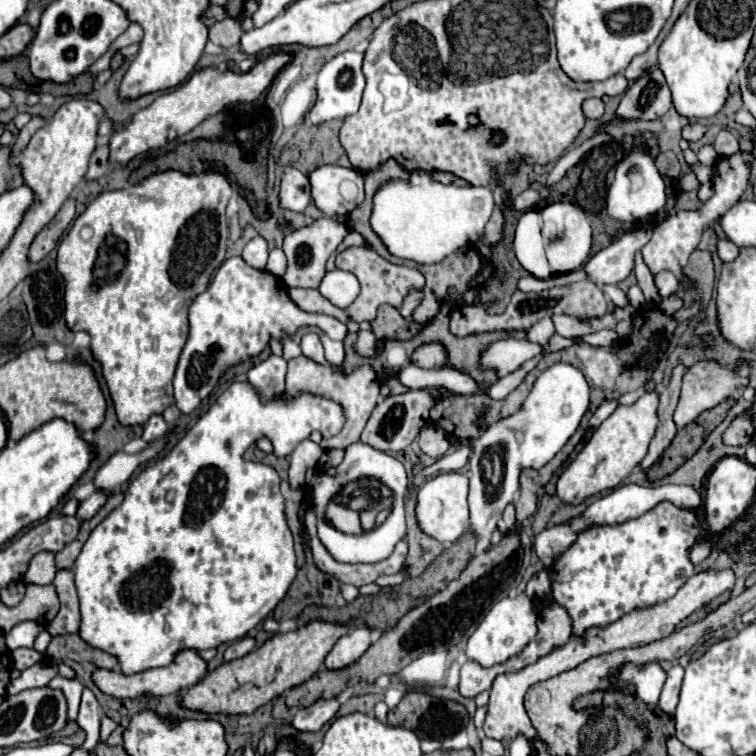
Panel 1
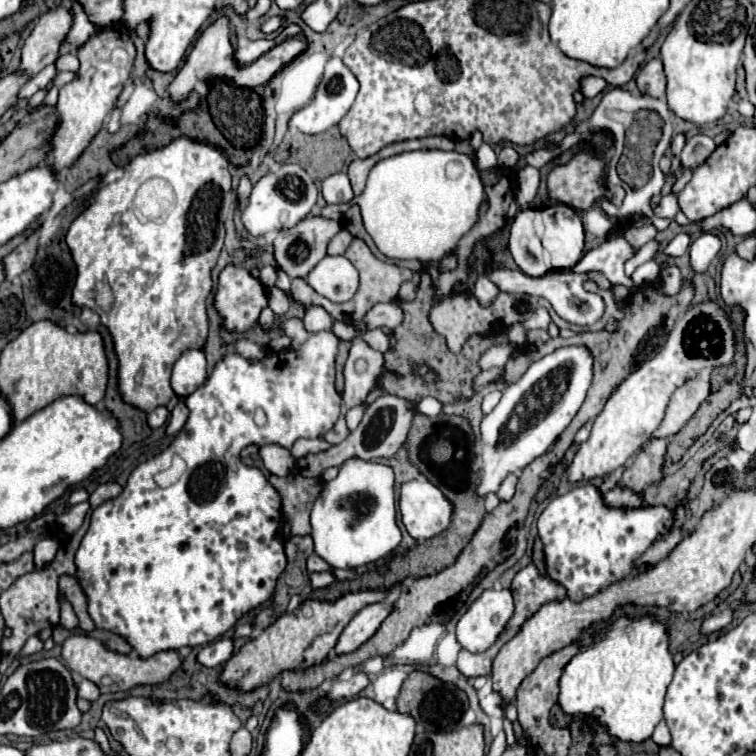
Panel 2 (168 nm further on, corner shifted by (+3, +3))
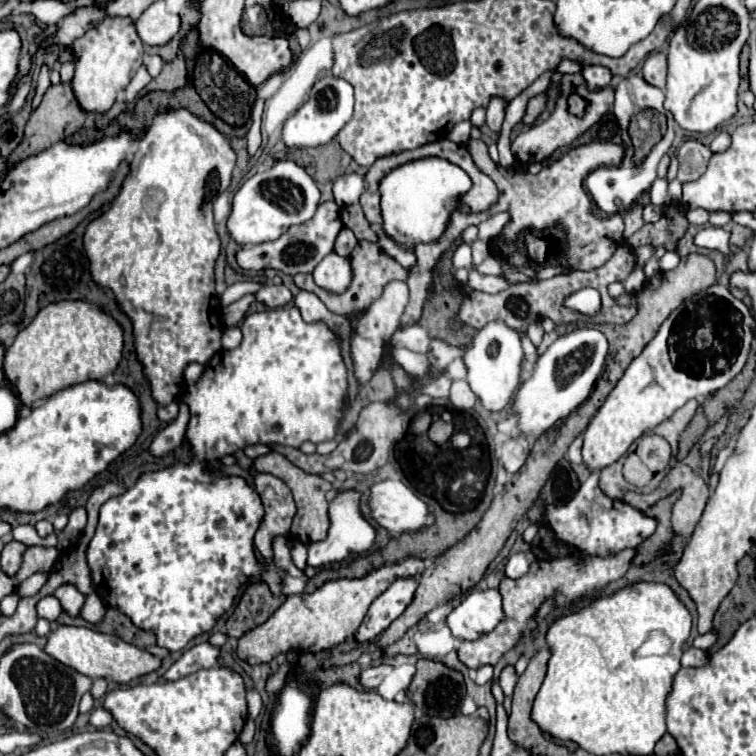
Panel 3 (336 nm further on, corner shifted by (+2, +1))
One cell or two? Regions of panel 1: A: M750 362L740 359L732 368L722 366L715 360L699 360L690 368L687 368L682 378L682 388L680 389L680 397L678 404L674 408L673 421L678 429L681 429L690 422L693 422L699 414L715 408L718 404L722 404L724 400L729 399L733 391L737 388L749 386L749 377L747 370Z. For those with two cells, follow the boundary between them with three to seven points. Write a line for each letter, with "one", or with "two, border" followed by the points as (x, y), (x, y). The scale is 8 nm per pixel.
A: one

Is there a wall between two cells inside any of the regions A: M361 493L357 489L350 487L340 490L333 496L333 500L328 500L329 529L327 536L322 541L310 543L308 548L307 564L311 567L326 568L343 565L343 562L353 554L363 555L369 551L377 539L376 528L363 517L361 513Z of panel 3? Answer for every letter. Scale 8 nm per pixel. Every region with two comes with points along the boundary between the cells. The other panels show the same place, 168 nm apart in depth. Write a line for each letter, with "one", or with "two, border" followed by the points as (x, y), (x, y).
A: one

